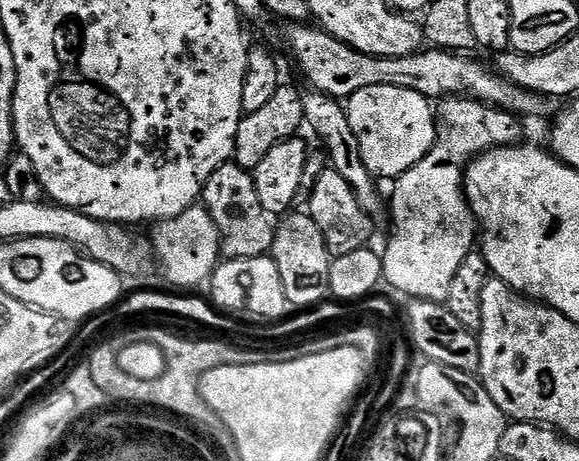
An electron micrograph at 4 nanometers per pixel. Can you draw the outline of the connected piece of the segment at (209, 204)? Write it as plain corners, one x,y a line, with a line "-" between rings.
234,162
217,166
217,170
209,174
209,182
205,182
201,204
212,216
219,231
219,251
223,260
257,258
270,253
275,241
277,216
265,210
257,194
255,177
248,169

